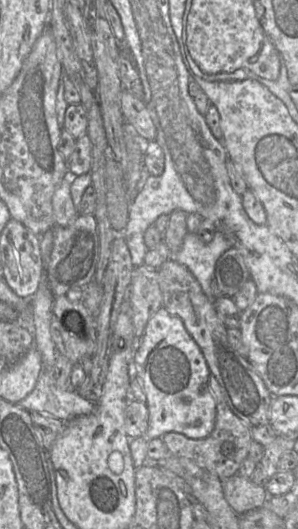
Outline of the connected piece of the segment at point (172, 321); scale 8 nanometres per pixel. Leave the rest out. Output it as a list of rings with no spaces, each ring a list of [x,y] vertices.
[[[163,306],[149,319],[132,362],[133,374],[140,379],[146,394],[149,412],[148,429],[144,435],[130,439],[129,448],[136,468],[148,465],[147,447],[150,440],[165,433],[177,432],[191,439],[209,436],[215,426],[216,402],[209,388],[211,372],[206,359],[183,321]]]

